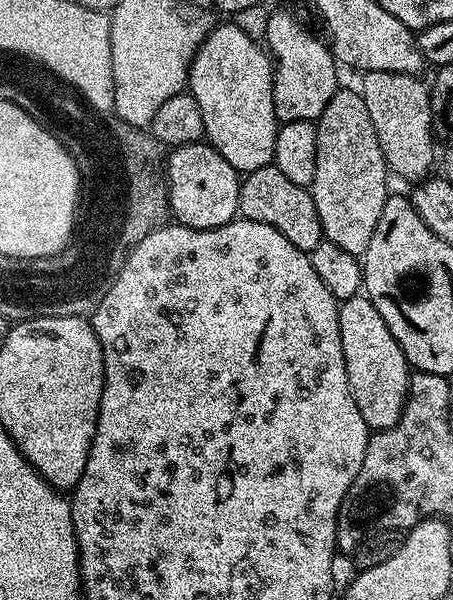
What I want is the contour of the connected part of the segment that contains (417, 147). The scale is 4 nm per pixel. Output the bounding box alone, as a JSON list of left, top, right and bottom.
[360,71,435,183]

